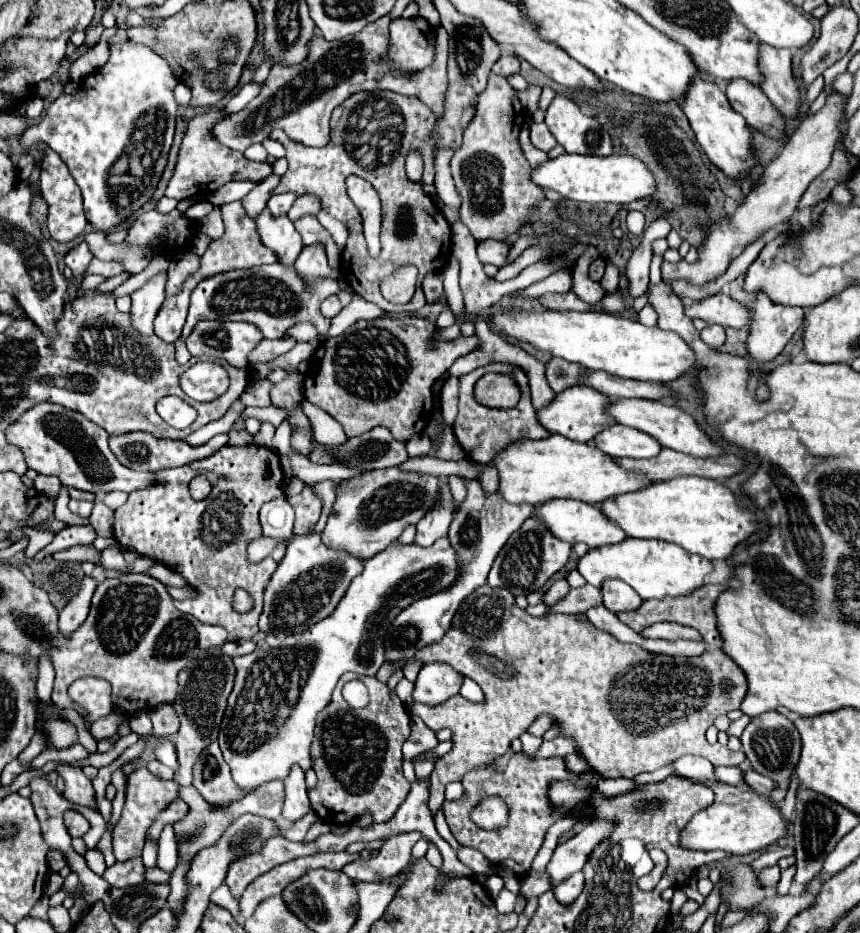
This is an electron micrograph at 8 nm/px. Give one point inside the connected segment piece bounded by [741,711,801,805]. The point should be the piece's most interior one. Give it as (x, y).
(771, 742)

